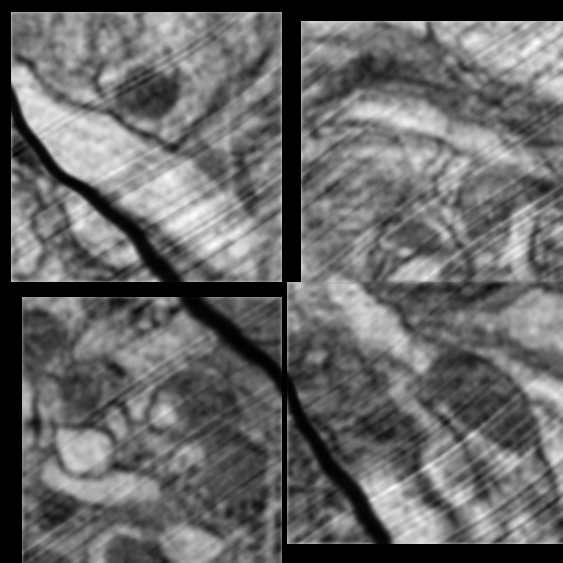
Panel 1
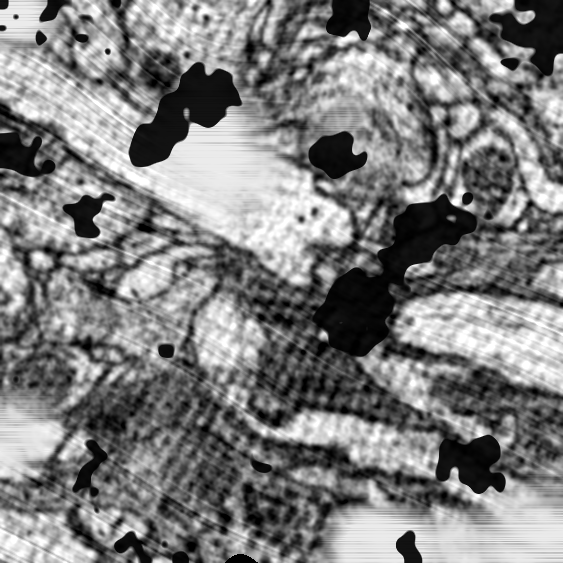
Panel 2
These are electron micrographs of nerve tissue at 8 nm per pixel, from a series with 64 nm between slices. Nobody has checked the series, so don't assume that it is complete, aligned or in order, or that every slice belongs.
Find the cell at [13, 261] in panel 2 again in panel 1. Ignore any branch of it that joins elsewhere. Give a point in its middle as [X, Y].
[18, 212]

